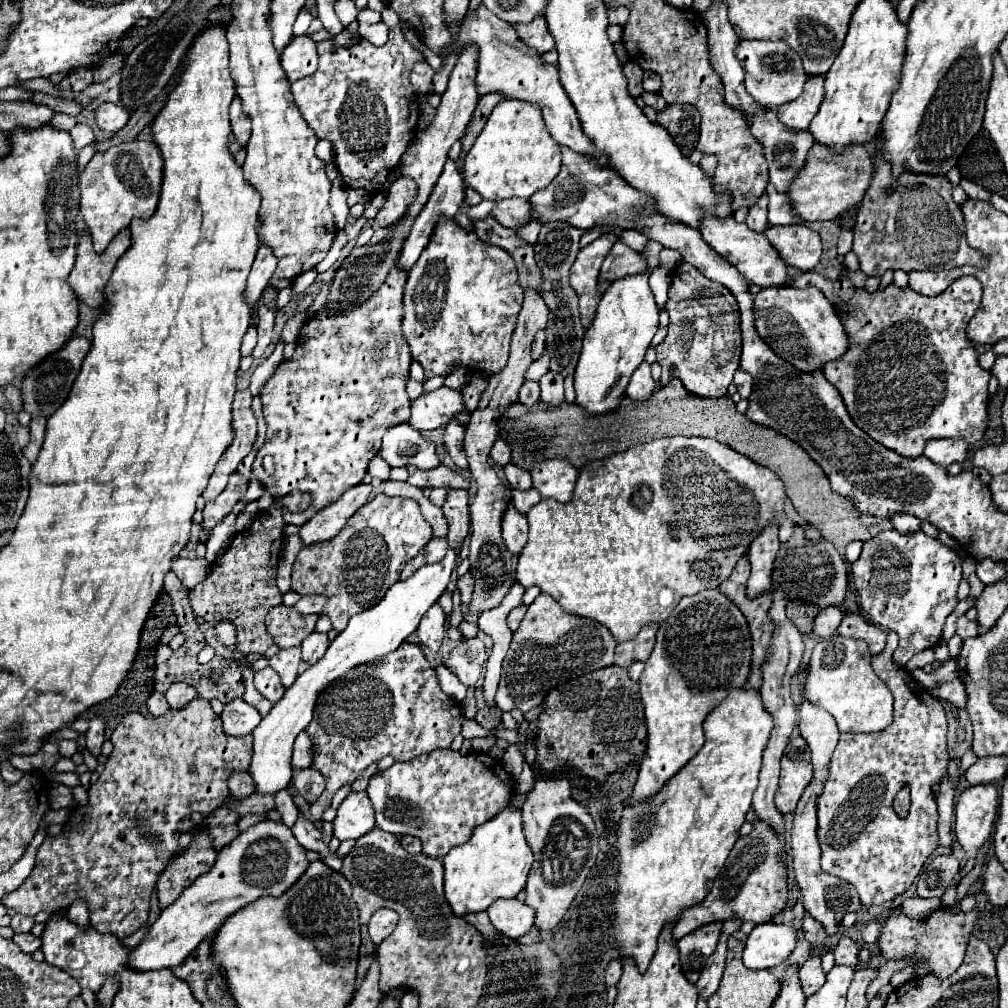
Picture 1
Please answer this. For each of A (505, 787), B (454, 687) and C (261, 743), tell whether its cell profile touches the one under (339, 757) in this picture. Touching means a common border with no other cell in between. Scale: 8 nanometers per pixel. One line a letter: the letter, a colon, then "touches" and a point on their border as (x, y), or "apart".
A: touches (421, 753)
B: touches (443, 689)
C: touches (325, 687)

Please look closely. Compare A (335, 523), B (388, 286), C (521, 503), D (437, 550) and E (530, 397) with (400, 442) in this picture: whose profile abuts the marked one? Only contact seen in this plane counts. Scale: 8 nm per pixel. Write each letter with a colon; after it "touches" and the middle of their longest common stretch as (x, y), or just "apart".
A: apart
B: touches (386, 430)
C: apart
D: apart
E: apart

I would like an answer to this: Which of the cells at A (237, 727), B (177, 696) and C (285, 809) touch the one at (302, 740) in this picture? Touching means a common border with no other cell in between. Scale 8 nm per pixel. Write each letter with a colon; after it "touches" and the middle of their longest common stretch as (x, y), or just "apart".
A: apart
B: apart
C: apart

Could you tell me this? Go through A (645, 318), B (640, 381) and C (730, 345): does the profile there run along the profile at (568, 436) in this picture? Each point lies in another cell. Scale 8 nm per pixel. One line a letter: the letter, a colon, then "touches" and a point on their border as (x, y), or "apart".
A: touches (600, 414)
B: touches (642, 401)
C: touches (690, 392)

